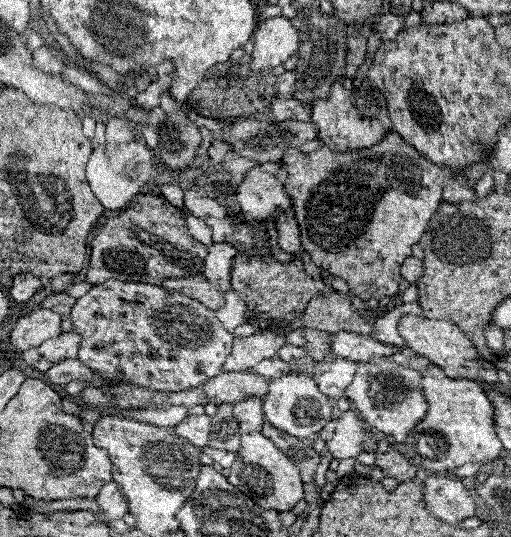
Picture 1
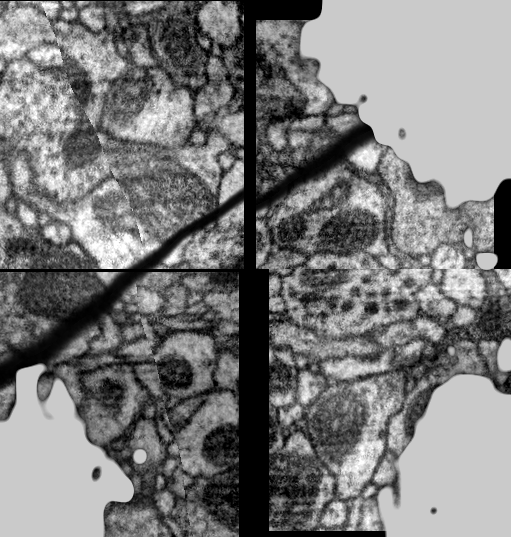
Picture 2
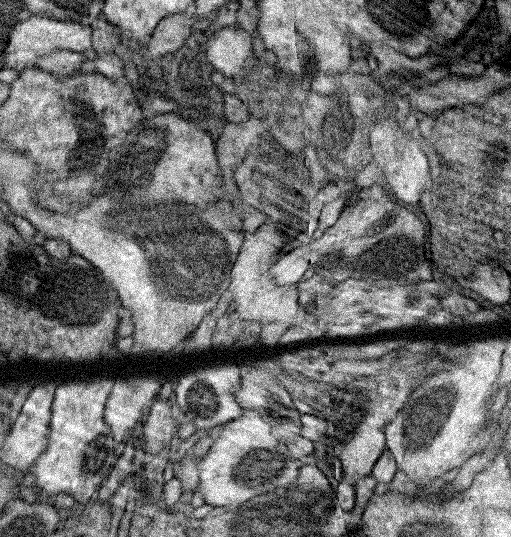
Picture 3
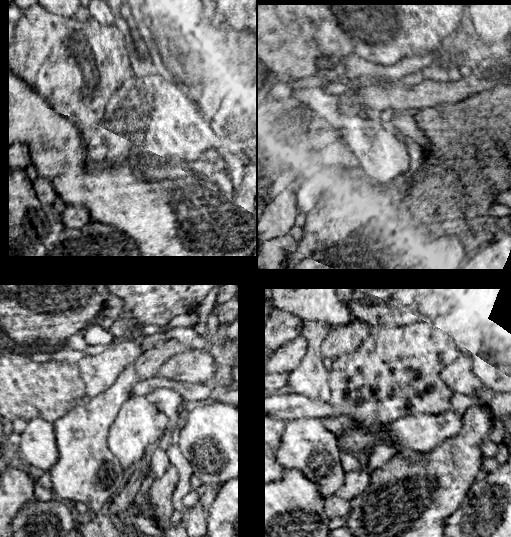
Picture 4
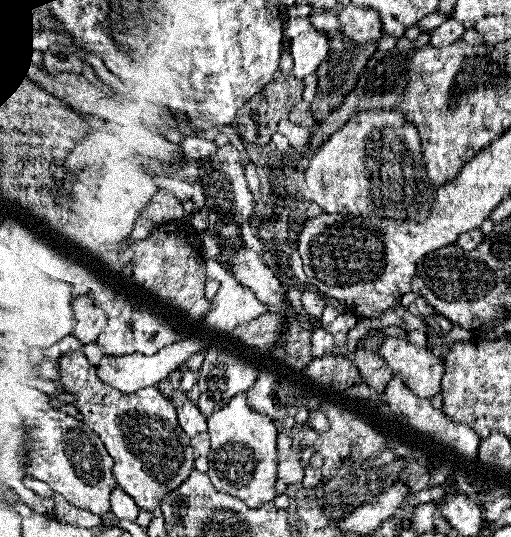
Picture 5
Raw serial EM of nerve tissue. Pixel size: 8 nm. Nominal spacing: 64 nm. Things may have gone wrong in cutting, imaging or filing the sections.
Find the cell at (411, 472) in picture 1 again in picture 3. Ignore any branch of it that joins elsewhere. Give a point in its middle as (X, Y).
(124, 465)

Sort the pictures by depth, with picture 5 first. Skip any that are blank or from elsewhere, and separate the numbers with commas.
5, 4, 3, 2, 1

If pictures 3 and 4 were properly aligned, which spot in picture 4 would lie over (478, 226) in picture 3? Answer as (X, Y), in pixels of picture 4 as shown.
(453, 204)

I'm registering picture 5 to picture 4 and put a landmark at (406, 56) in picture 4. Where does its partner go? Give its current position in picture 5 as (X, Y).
(97, 57)

